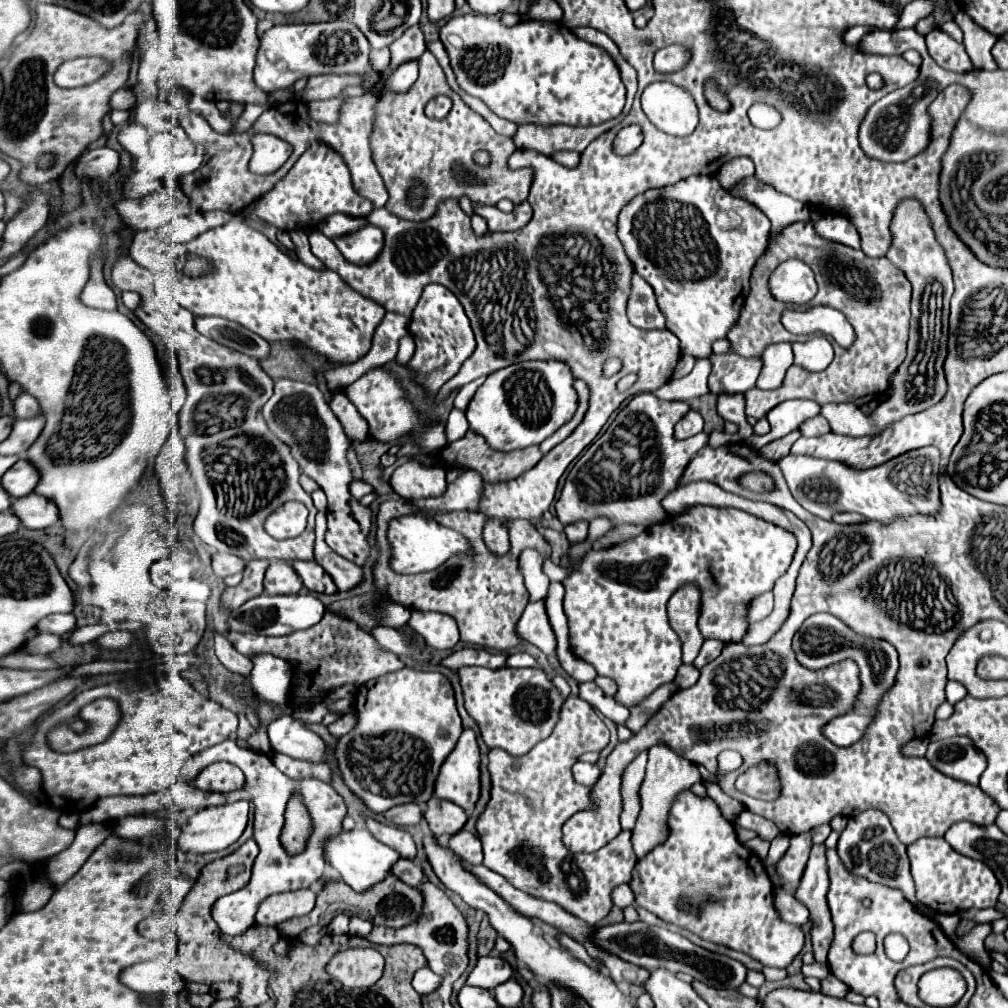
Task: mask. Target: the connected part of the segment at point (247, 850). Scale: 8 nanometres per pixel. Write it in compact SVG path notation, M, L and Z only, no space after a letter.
M250 838L234 854L206 864L198 882L186 896L184 904L180 906L180 910L176 910L178 936L188 938L186 946L190 946L190 936L192 936L192 950L178 950L178 974L186 982L202 982L202 984L238 980L242 984L242 992L238 998L244 1006L258 1006L258 1004L270 1000L267 994L267 985L272 976L272 970L257 962L253 957L233 949L218 936L219 928L216 926L216 922L212 922L212 906L218 898L232 894L232 892L244 888L244 884L248 884L256 856L258 856L258 844Z

